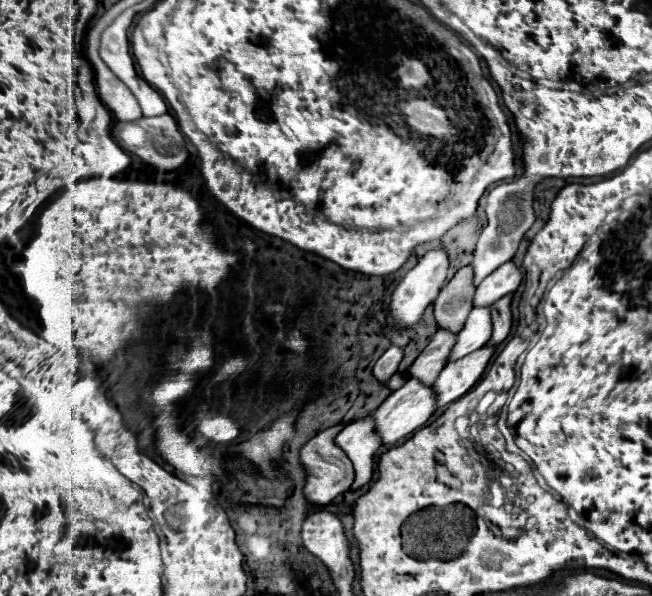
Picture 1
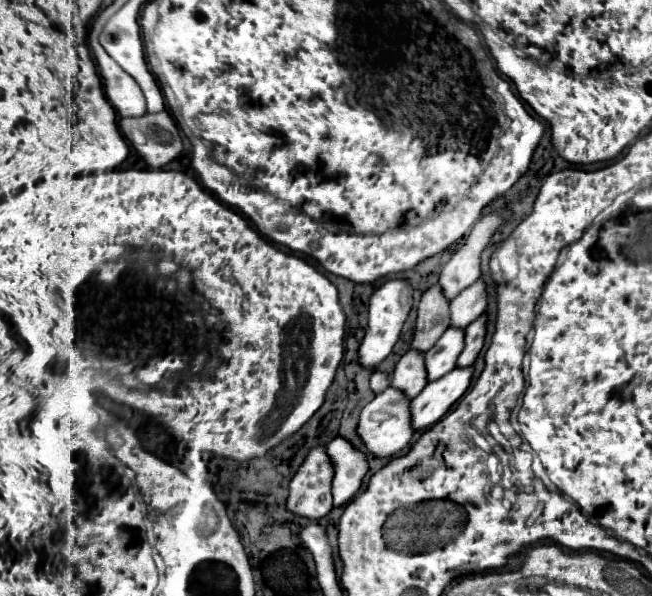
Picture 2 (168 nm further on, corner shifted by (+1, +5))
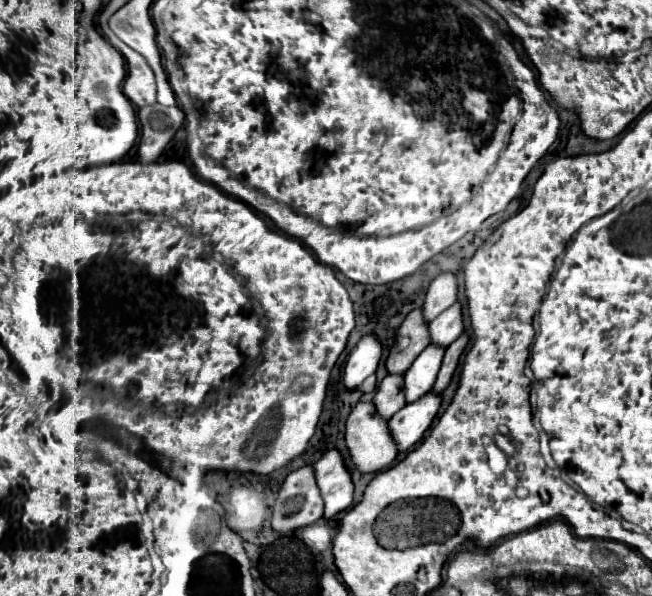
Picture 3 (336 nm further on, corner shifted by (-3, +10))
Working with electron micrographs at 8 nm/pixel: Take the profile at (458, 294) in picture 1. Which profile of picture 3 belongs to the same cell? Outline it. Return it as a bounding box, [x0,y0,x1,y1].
[385,310,429,374]

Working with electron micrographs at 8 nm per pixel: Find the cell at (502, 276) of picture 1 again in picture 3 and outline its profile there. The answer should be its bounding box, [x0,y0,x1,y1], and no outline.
[429,302,463,348]

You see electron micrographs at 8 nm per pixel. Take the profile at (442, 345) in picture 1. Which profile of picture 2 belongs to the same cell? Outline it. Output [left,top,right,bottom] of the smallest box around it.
[393,349,427,399]

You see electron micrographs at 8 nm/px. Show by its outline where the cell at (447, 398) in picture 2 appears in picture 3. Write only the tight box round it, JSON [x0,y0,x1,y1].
[387,392,441,454]

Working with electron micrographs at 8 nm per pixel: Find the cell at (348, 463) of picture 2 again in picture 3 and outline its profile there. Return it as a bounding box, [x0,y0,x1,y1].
[313,450,353,518]

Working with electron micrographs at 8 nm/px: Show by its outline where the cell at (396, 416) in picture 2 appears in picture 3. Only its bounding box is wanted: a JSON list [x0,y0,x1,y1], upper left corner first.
[345,402,397,474]

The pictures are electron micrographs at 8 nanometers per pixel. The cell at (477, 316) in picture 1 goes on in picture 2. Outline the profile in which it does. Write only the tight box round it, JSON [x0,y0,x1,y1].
[425,327,465,381]

